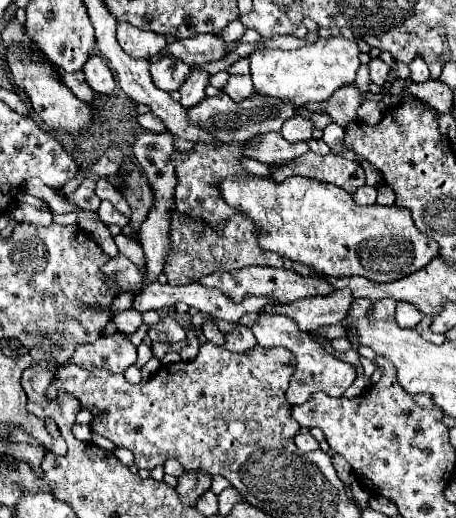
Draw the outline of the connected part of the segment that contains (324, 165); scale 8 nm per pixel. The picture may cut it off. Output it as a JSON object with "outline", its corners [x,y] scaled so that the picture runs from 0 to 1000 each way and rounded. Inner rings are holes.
{"outline":[[[678,292],[664,303],[651,303],[647,311],[612,320],[605,330],[599,330],[596,346],[612,353],[643,340],[645,334],[691,349],[730,353],[770,376],[787,357],[800,353],[796,322],[783,311],[765,311],[743,295],[695,299]]]}

